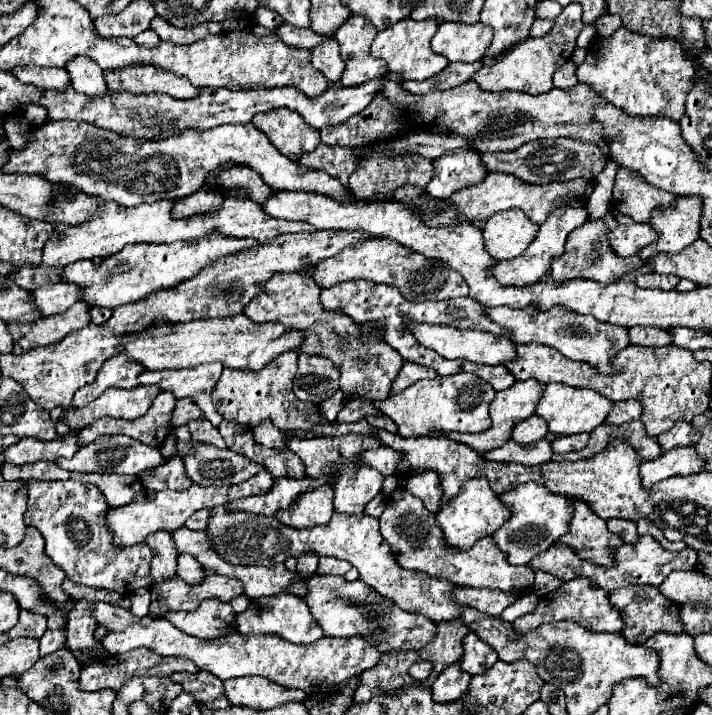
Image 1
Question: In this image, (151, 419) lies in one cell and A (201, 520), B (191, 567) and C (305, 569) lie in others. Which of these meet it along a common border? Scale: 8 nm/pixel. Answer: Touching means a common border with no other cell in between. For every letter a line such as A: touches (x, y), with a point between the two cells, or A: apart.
A: apart
B: apart
C: apart

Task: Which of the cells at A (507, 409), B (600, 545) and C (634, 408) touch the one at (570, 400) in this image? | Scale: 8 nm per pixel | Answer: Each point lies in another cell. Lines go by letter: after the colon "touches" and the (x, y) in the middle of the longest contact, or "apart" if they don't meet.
A: touches (538, 399)
B: apart
C: touches (608, 413)

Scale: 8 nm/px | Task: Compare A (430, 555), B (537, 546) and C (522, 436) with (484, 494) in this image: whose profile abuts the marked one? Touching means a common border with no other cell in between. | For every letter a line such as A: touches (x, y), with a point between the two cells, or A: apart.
A: touches (451, 548)
B: touches (506, 519)
C: apart

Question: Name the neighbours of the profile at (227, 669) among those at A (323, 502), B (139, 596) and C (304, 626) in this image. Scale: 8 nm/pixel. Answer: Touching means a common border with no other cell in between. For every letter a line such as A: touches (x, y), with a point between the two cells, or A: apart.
A: apart
B: touches (137, 614)
C: touches (279, 637)

